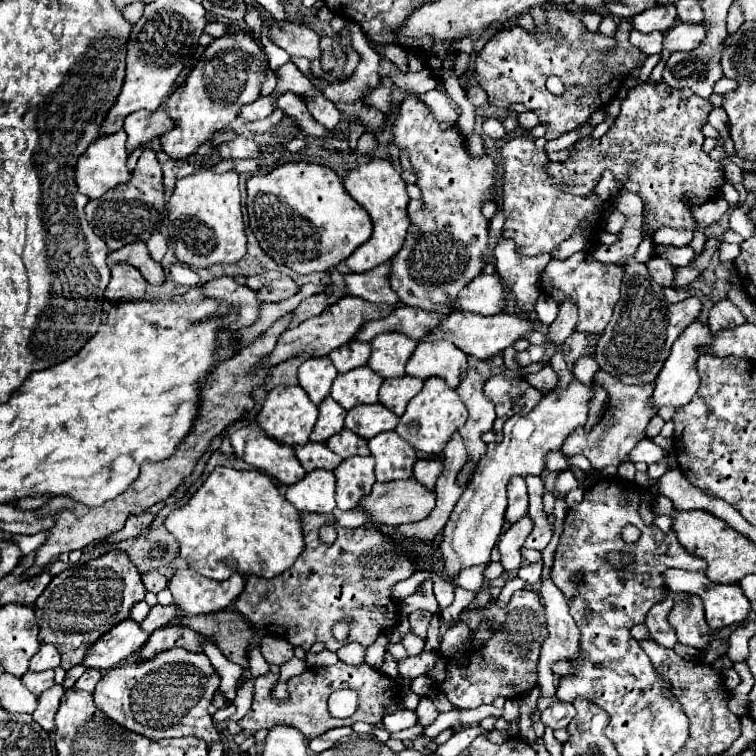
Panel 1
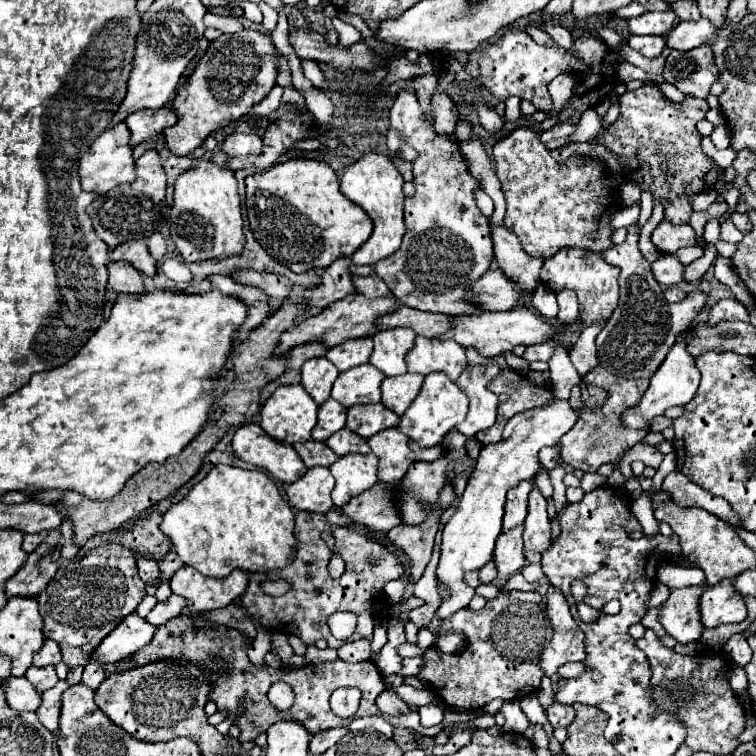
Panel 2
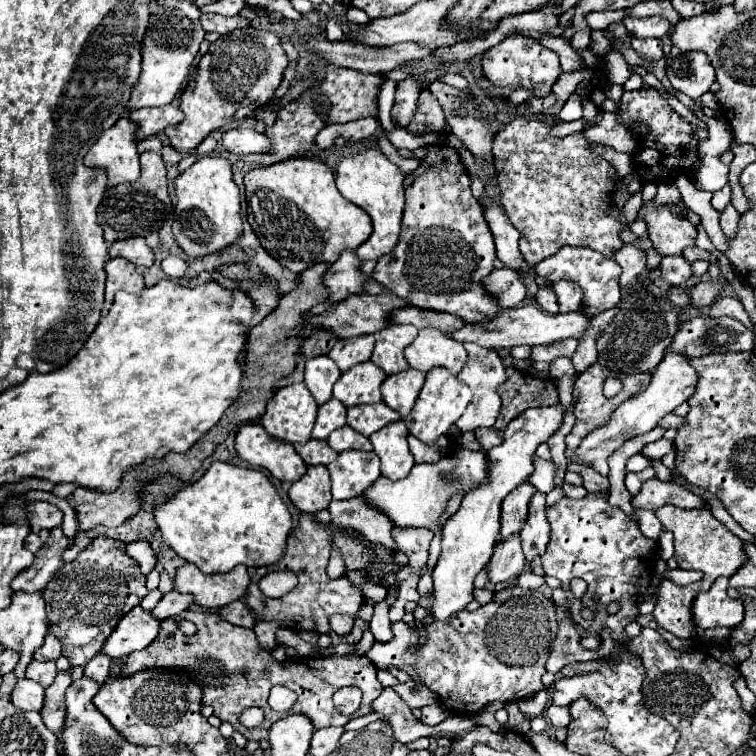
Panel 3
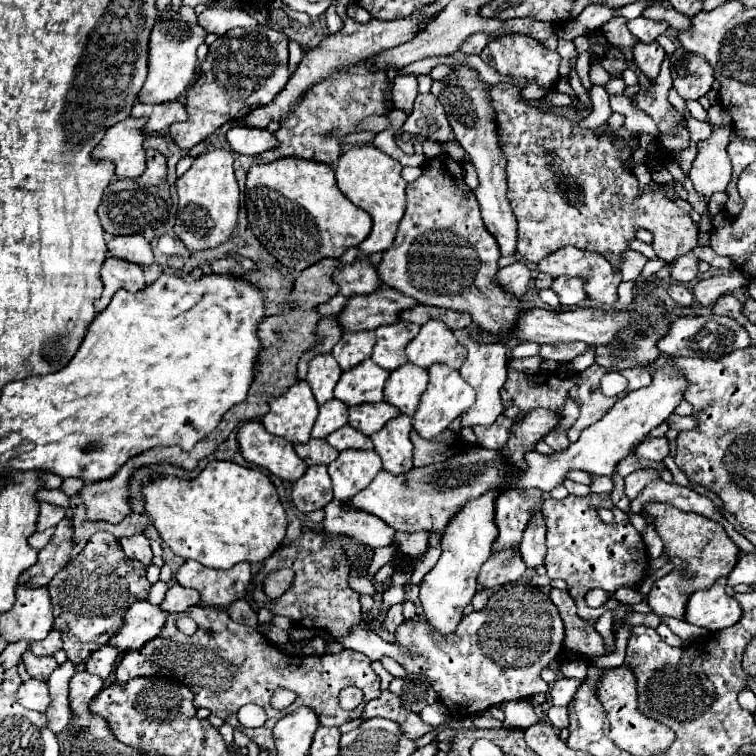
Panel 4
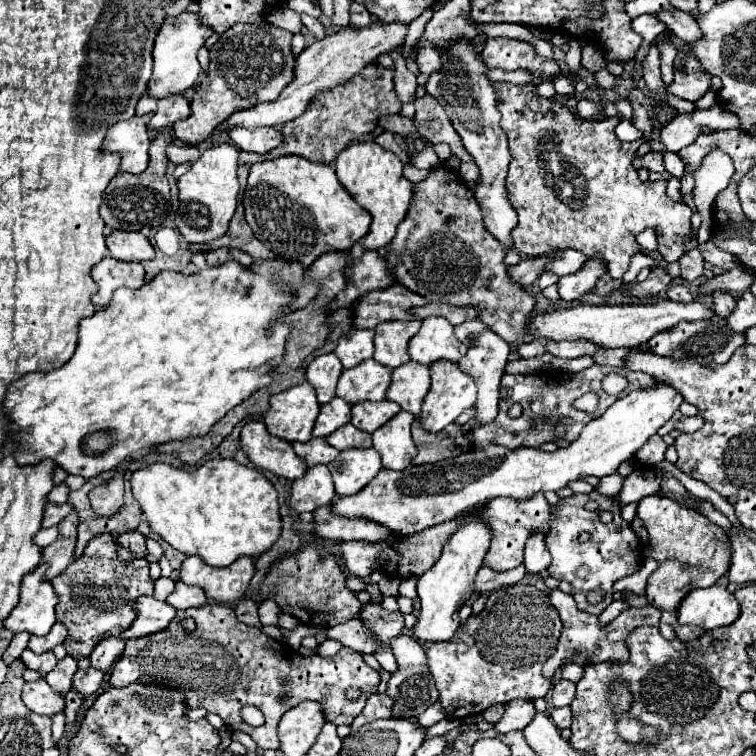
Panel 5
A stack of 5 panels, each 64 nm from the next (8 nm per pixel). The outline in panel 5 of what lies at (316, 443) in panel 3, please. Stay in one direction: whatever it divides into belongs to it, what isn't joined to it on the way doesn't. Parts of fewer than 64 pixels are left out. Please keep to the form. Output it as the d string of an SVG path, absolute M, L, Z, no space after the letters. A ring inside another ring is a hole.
M312 438L306 444L294 442L294 452L308 464L308 466L316 466L316 464L330 464L336 456L338 450L332 448L326 438Z

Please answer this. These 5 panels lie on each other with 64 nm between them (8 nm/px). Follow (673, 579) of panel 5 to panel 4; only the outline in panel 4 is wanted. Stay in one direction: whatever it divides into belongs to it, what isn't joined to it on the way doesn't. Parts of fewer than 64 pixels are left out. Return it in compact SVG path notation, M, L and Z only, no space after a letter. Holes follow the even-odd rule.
M648 502L642 512L652 518L656 534L664 542L664 556L674 566L672 572L662 576L652 584L650 590L650 608L656 614L682 618L686 602L692 592L710 588L720 576L728 576L738 558L738 546L728 538L724 528L700 514L682 512L680 508L666 502Z

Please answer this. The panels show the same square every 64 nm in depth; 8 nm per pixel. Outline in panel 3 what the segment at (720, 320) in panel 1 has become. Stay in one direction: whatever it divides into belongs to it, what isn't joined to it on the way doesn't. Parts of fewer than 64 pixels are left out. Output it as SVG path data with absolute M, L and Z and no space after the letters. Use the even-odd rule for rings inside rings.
M728 296L718 298L718 300L710 306L710 314L712 314L714 318L716 318L716 316L730 316L730 318L742 322L748 330L754 328L754 324L750 322L750 318L748 318L748 314L746 314L746 310L744 310L744 306L742 306L742 302L740 302L738 298L728 298Z

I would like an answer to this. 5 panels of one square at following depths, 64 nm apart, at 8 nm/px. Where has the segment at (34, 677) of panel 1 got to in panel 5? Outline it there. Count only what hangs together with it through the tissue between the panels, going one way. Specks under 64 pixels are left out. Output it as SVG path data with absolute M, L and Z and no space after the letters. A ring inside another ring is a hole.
M26 648L26 650L22 652L22 660L24 660L24 664L26 664L28 668L38 670L38 672L42 672L42 674L48 674L48 672L56 666L56 656L54 656L54 652L42 652L40 656L36 656L36 654L32 654L30 648Z

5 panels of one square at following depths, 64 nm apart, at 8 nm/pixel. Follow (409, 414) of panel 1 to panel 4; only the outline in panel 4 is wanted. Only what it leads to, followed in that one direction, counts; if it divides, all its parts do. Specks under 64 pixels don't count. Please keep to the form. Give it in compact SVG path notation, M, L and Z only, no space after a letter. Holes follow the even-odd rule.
M434 364L430 370L430 382L426 392L422 394L418 412L412 416L412 426L418 430L418 434L422 438L434 438L438 436L442 430L446 430L450 426L450 422L454 418L458 418L460 414L464 414L476 400L476 392L474 388L460 376L458 370L452 370L444 364Z

